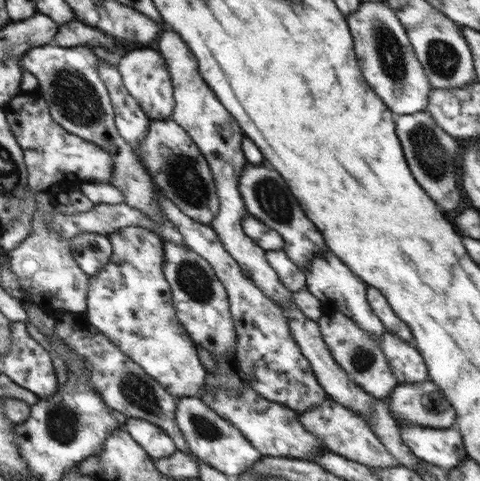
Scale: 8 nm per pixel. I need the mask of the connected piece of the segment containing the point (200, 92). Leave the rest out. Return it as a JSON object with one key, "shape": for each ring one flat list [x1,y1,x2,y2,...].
{"shape":[[162,32,157,48,170,72,174,90,175,106,171,118,187,131,212,170,219,200,219,213,210,228,215,230,219,242,239,264,243,274,259,287,267,298,273,299,286,316,290,304,293,303,293,293,278,280,278,274,269,264,266,250,259,248,245,232,244,223,250,217,250,212,246,209,246,202,243,201,241,189,238,187,242,170,248,162,245,150,242,148,245,133,234,115,220,103,215,93,203,80,198,71,195,55,176,32]]}

